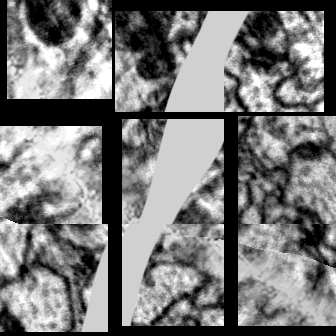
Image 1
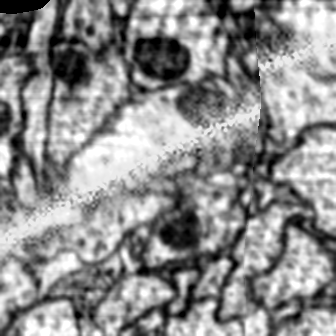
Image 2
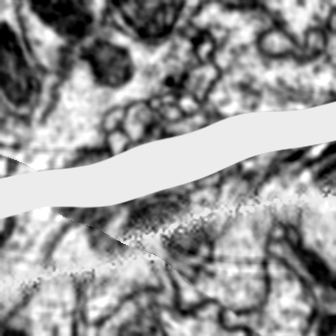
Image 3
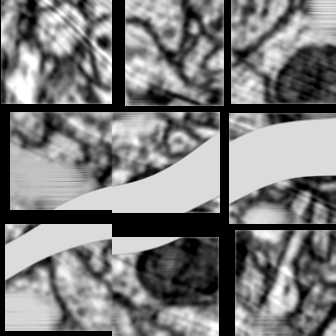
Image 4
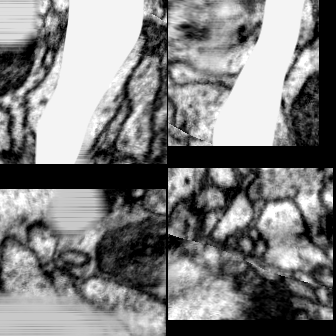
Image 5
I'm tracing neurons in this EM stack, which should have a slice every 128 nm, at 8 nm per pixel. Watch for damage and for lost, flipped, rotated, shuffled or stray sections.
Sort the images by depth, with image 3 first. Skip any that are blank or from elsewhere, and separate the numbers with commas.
3, 1, 2, 4, 5

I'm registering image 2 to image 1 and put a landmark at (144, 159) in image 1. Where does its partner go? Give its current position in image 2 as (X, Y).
(187, 180)

